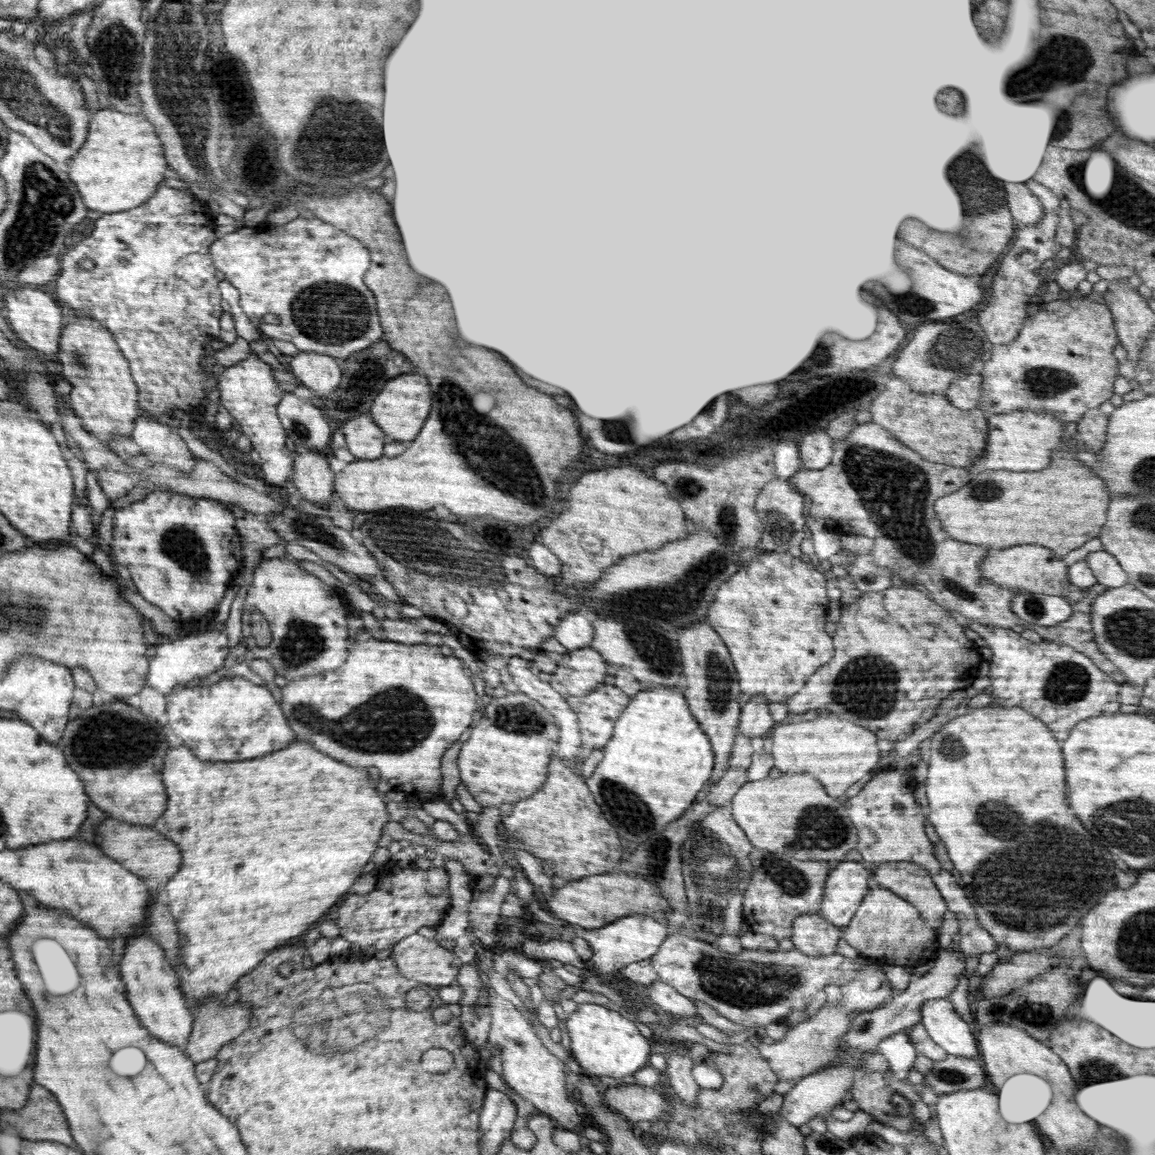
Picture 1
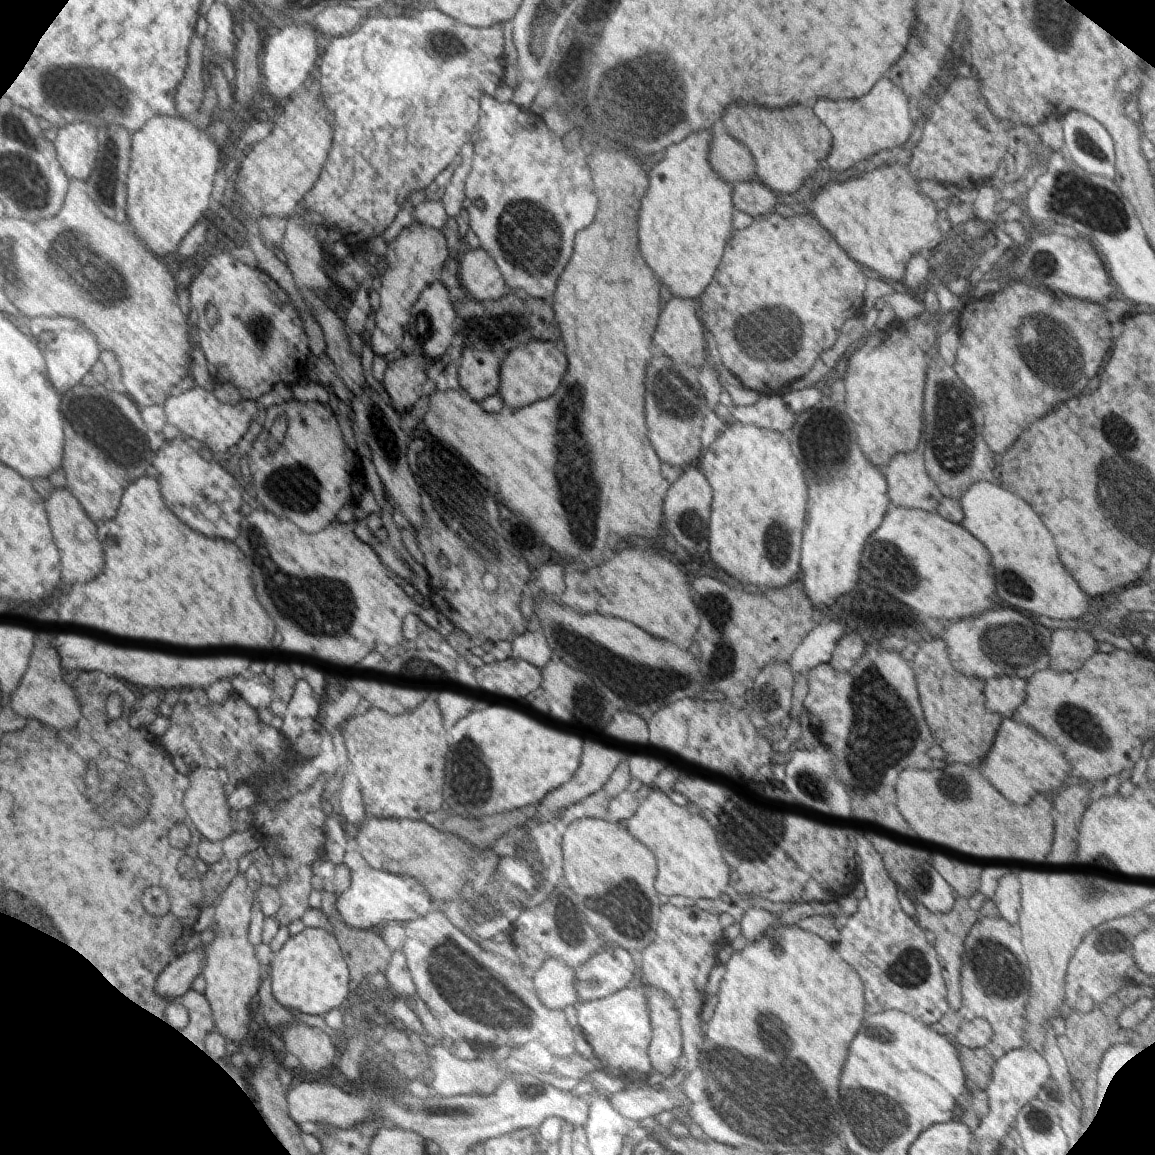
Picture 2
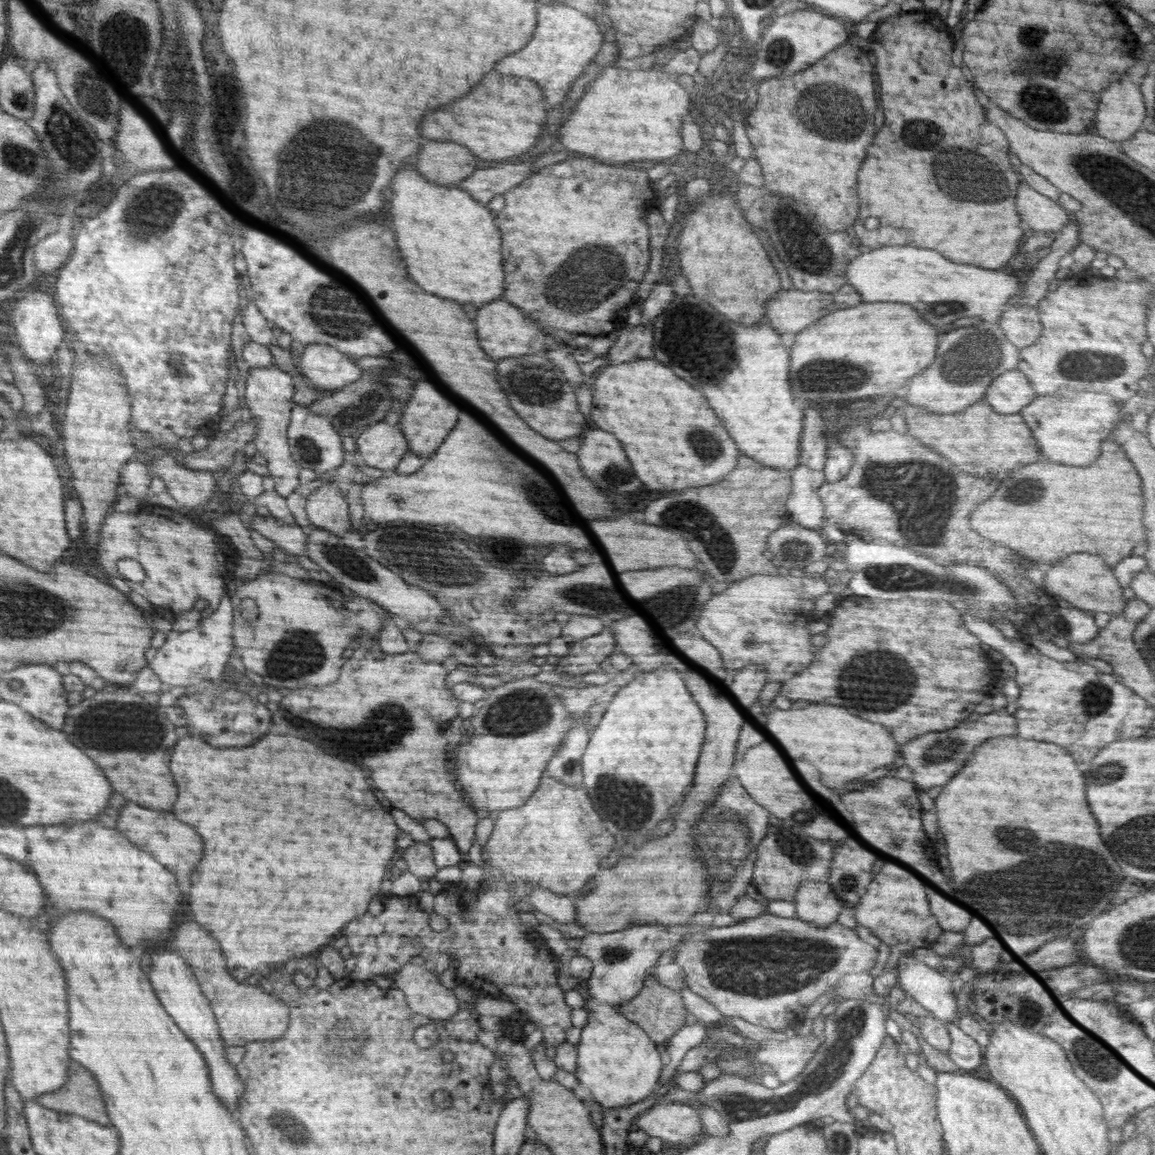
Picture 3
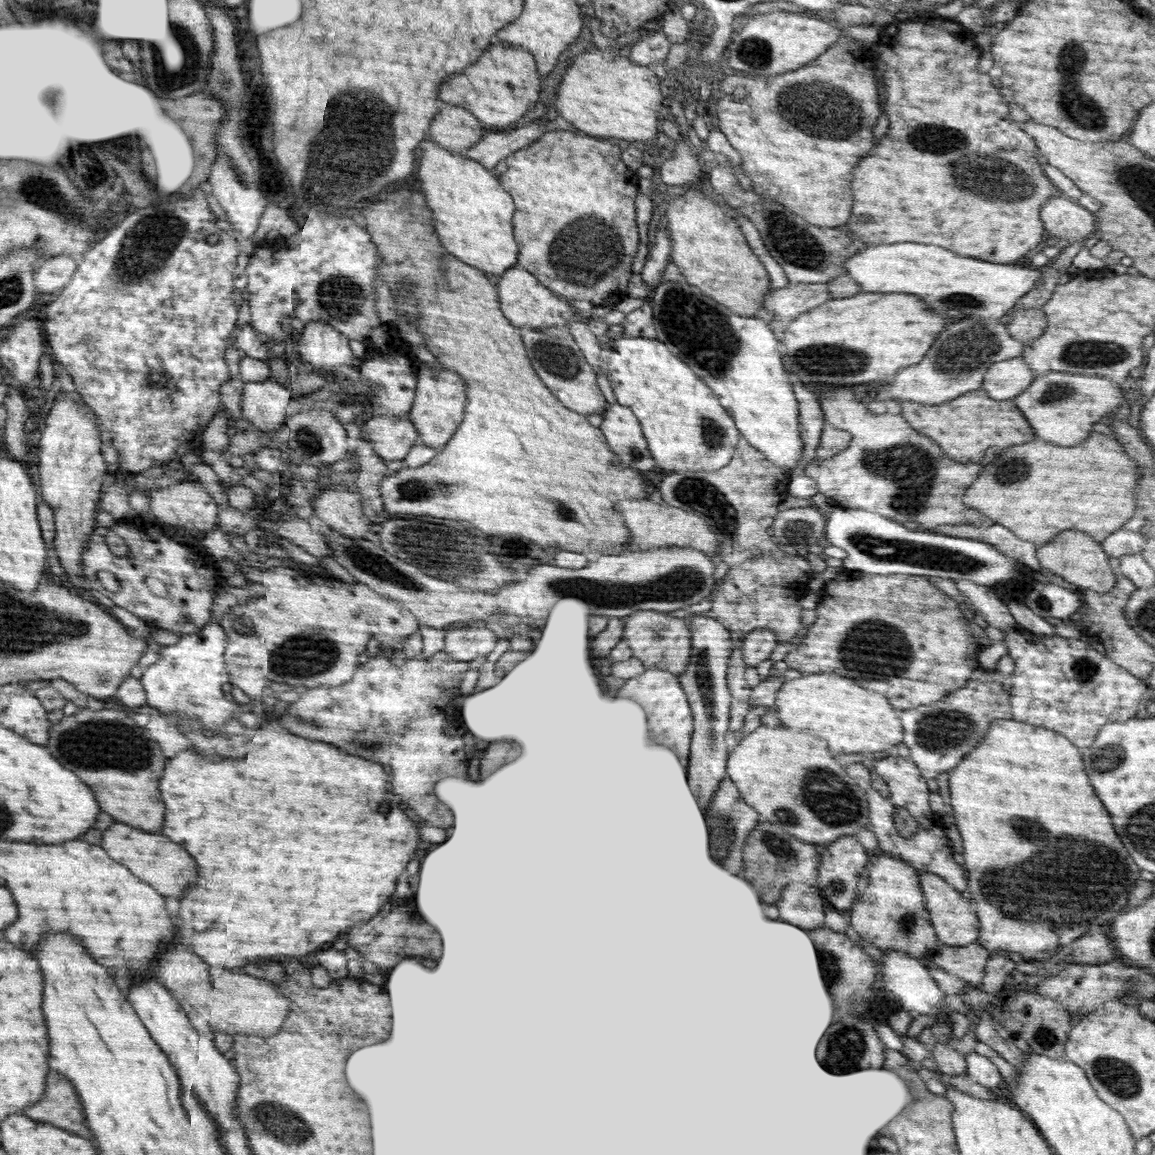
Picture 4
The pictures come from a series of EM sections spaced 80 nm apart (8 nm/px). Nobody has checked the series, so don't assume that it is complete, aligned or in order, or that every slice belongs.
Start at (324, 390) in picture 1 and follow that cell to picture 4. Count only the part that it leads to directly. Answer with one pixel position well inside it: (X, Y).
(324, 347)

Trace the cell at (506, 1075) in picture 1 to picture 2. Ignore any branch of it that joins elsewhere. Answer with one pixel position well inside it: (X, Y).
(231, 972)

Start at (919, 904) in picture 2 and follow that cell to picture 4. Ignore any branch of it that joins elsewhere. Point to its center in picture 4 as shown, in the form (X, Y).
(1106, 620)

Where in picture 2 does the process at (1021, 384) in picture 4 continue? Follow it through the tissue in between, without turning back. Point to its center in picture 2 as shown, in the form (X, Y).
(1005, 695)

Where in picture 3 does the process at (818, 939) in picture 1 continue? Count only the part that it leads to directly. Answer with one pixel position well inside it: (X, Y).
(816, 903)

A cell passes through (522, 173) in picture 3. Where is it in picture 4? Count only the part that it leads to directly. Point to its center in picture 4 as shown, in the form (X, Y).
(495, 146)

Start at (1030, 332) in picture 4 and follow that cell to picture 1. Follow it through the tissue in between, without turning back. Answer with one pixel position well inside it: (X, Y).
(1024, 271)

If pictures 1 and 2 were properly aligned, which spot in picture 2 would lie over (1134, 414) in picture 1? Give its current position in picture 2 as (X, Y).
(1119, 804)

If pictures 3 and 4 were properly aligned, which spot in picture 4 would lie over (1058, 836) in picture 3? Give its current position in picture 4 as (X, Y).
(1065, 825)

